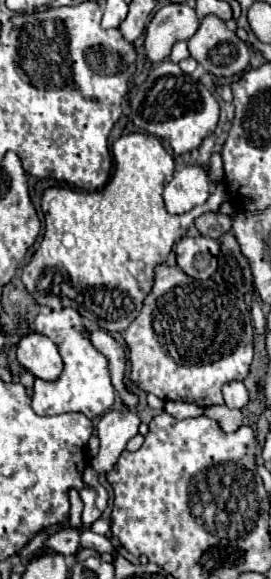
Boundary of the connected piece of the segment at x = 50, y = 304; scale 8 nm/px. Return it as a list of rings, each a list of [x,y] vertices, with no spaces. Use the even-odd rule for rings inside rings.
[[[134,132],[120,136],[112,146],[114,174],[102,190],[48,188],[42,196],[46,230],[40,248],[22,272],[26,292],[36,304],[50,310],[76,308],[82,318],[110,334],[126,330],[150,292],[154,266],[164,262],[196,216],[216,211],[230,196],[223,183],[212,190],[208,202],[188,214],[172,216],[162,202],[162,188],[172,180],[174,160],[156,136]]]

